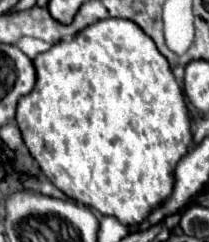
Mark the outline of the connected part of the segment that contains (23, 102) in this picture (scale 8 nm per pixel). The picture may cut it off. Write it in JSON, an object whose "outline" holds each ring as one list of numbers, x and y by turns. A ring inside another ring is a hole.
{"outline":[[107,18,107,20,97,20,95,24,87,26,77,36,73,36,71,42,55,44,51,50,39,54,33,60,33,64,37,70,37,84,27,96,23,96,19,100,17,122,19,122,23,142,29,150,29,154,39,164,41,172,67,198,71,198,71,200,87,206,87,208,93,208,103,216,115,216,121,224,127,224,127,226,141,224,147,218,147,214,151,214,151,210,161,206,171,196,173,184,175,184,175,167,179,160,189,152,189,146,191,146,191,116,189,116,189,110,185,106,181,88,175,82,175,76,173,76,165,56,157,50,155,42,135,22,125,20,125,18]]}

